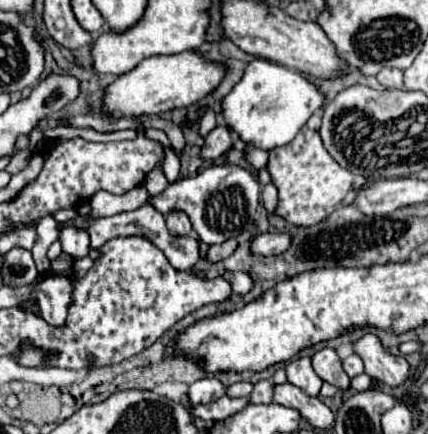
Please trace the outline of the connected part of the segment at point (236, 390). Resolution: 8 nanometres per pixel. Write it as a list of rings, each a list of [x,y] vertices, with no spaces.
[[[237,382],[227,390],[227,396],[229,398],[241,398],[241,396],[247,396],[251,390],[253,390],[251,382]]]

